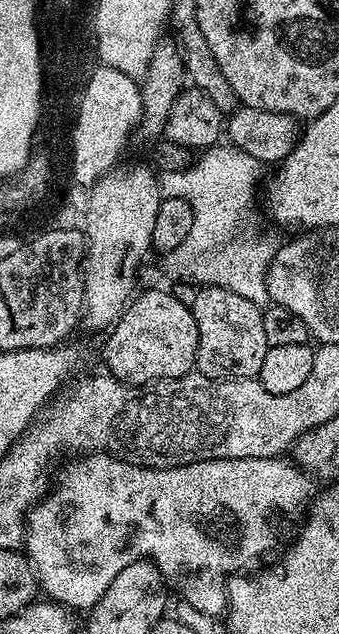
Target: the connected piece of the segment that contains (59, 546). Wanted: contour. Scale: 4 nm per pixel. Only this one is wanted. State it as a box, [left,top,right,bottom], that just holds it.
[25,452,313,615]

